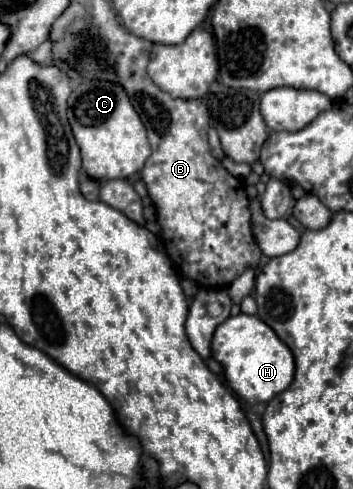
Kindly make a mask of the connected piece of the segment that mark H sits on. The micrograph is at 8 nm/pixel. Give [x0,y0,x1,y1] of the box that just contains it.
[212,314,294,404]

